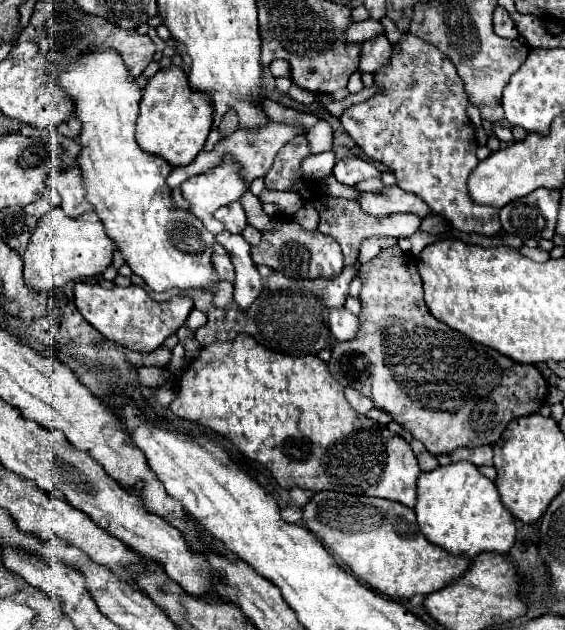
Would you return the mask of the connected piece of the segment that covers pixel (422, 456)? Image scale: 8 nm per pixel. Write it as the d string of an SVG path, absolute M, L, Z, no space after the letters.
M412 440L410 446L412 446L412 450L414 450L414 454L416 454L418 462L420 462L420 468L422 468L424 472L430 472L430 470L434 470L434 468L438 466L436 456L430 454L430 452L428 452L428 450L418 442L418 440Z

